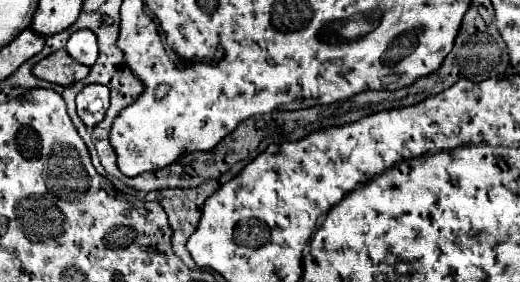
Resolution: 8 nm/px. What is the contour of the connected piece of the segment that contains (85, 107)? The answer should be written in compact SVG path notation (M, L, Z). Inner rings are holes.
M102 84L84 86L76 96L80 120L90 128L96 126L108 110L108 98L110 98L110 90L106 86Z

